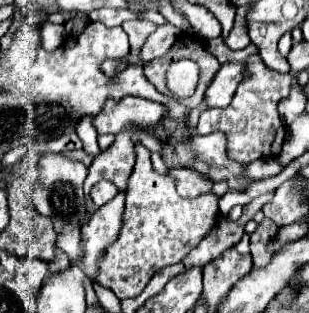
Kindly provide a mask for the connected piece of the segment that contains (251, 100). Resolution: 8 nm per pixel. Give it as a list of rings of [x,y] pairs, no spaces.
[[[259,56],[249,58],[249,73],[251,79],[243,81],[233,95],[233,101],[229,107],[223,109],[207,109],[199,117],[199,135],[207,135],[213,131],[223,131],[227,135],[227,155],[229,159],[235,159],[239,163],[251,163],[255,159],[267,159],[275,157],[281,151],[283,139],[285,139],[285,125],[277,113],[277,103],[287,97],[291,75],[281,75],[277,71],[271,71],[263,65]]]

